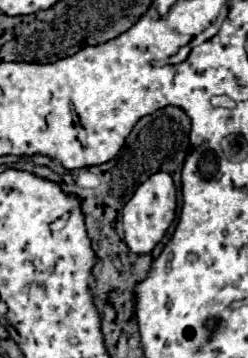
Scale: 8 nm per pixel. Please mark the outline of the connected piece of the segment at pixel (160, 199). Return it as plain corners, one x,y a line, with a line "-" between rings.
168,172
152,174
144,184
140,184
123,208
122,225
124,240
134,254
150,254
154,246
164,238
168,226
176,218
176,186

